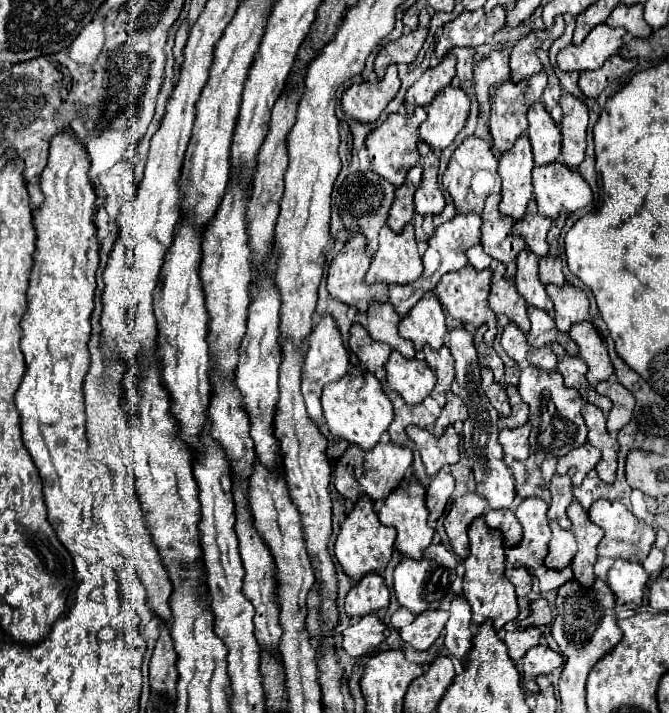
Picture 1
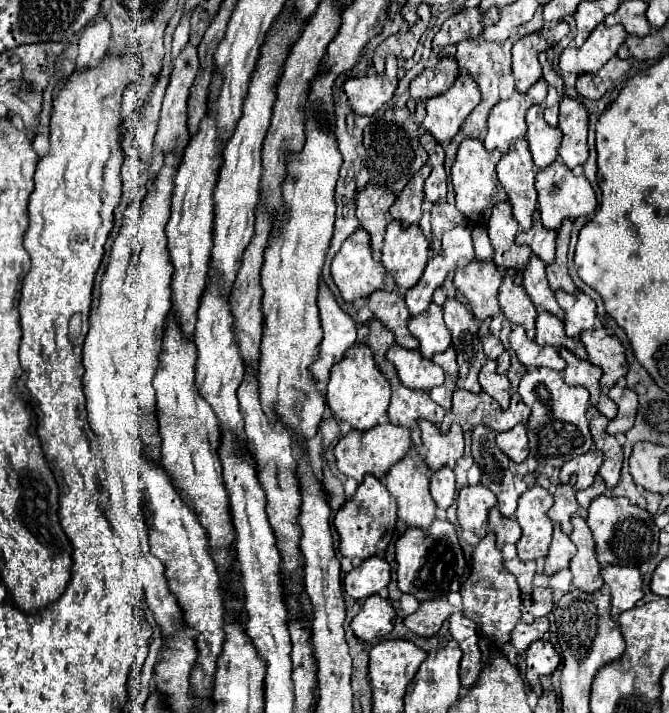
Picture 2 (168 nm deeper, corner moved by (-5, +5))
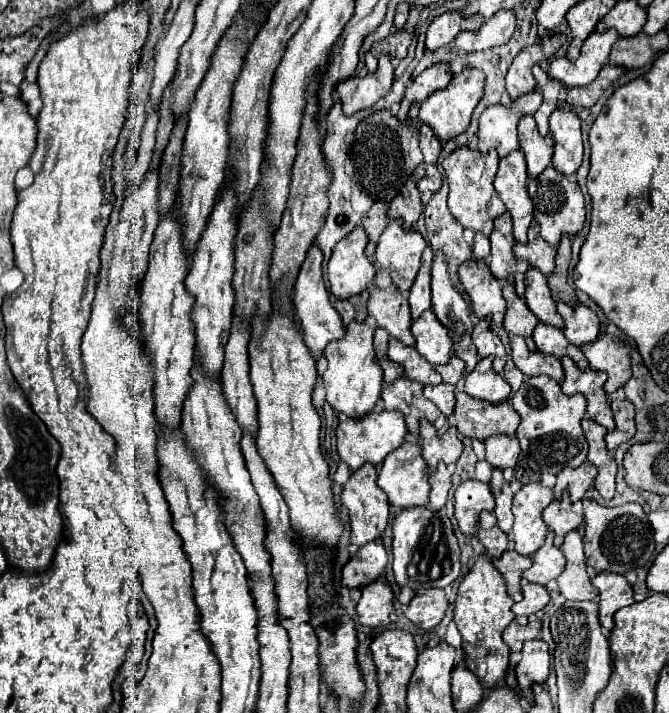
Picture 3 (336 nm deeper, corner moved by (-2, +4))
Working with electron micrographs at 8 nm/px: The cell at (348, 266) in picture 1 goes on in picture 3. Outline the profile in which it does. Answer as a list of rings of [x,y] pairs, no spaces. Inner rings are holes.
[[[359,226],[333,248],[329,260],[329,290],[337,298],[345,300],[361,294],[375,278],[375,268],[365,256],[367,234]]]

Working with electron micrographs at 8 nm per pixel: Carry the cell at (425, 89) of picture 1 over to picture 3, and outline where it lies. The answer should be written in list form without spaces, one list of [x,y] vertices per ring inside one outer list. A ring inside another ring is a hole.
[[[435,64],[427,70],[423,70],[413,82],[411,86],[405,90],[403,94],[403,100],[401,100],[401,108],[399,108],[399,114],[397,118],[399,120],[405,120],[407,118],[407,112],[409,112],[409,106],[413,102],[423,102],[427,96],[431,96],[433,92],[445,88],[451,80],[451,70],[449,70],[449,64]]]

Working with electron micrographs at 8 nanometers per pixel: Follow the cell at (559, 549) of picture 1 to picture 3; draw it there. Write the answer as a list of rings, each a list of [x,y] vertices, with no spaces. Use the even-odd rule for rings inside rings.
[[[549,530],[545,544],[533,554],[533,566],[529,570],[525,570],[525,574],[523,574],[523,578],[527,582],[545,586],[549,580],[555,580],[561,574],[561,570],[565,566],[565,556],[559,548],[553,546],[553,536],[555,534]]]

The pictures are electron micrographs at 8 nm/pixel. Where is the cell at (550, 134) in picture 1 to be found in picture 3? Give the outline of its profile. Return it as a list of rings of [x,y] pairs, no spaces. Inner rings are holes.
[[[531,116],[521,118],[519,122],[519,144],[527,160],[527,174],[535,178],[541,174],[553,158],[553,138],[551,136],[539,136],[535,120]]]

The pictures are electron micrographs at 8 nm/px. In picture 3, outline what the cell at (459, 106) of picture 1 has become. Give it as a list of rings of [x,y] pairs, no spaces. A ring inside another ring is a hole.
[[[463,68],[459,74],[455,74],[451,78],[451,82],[449,82],[447,88],[435,92],[433,96],[429,96],[421,104],[419,118],[433,128],[433,132],[439,136],[441,142],[453,140],[455,136],[463,134],[469,128],[471,114],[473,114],[477,102],[483,96],[483,90],[485,90],[485,74],[481,70],[475,70],[475,68]]]

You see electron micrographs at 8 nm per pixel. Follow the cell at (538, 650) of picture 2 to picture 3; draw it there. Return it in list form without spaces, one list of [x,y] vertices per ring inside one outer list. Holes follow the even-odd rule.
[[[529,640],[521,650],[523,658],[515,666],[517,686],[521,692],[531,690],[531,684],[543,684],[549,676],[549,650],[543,640]]]

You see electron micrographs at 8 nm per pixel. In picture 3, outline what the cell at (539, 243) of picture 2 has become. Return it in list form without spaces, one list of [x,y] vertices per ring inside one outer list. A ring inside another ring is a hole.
[[[533,222],[529,228],[529,242],[515,244],[513,252],[517,260],[527,260],[533,268],[539,268],[545,276],[549,276],[555,270],[555,248],[541,238],[537,222]]]

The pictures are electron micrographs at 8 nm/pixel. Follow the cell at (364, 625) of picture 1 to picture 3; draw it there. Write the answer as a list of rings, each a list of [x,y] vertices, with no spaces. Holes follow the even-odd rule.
[[[377,578],[363,588],[363,596],[357,602],[359,622],[363,626],[385,626],[389,624],[389,614],[393,612],[393,590],[385,578]]]

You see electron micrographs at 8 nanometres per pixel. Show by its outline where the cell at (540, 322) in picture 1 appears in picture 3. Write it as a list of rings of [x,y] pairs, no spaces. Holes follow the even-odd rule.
[[[539,322],[537,328],[533,330],[533,342],[535,342],[539,352],[545,352],[545,354],[551,354],[551,356],[557,356],[557,358],[569,356],[579,368],[589,368],[583,352],[577,346],[569,344],[563,330],[559,330],[555,326],[545,326],[545,324]]]

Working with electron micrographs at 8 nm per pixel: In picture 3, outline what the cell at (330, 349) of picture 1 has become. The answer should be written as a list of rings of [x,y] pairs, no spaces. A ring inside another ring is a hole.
[[[313,244],[309,248],[309,254],[305,256],[303,264],[301,264],[301,270],[299,270],[299,276],[295,282],[295,290],[293,290],[293,306],[295,306],[295,312],[297,312],[299,322],[301,322],[303,340],[307,344],[307,348],[311,348],[317,356],[323,354],[325,346],[331,340],[341,340],[345,336],[345,326],[343,326],[337,310],[329,302],[329,294],[327,294],[325,282],[323,282],[321,264],[323,264],[323,254],[321,254],[319,246]]]

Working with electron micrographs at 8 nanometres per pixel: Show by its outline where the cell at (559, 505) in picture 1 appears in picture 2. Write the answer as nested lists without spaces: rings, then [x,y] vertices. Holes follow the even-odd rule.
[[[558,485],[556,493],[554,493],[554,505],[548,511],[548,517],[556,523],[562,525],[562,531],[566,535],[572,533],[572,523],[570,517],[578,511],[578,503],[576,503],[576,491],[572,485]]]

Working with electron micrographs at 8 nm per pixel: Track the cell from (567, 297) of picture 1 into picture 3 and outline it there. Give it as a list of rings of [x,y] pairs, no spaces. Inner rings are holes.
[[[557,304],[557,310],[561,314],[561,318],[565,320],[565,336],[571,344],[575,346],[583,346],[589,344],[593,340],[597,340],[599,336],[599,318],[593,310],[589,310],[583,304],[577,306],[569,306],[569,304]]]

